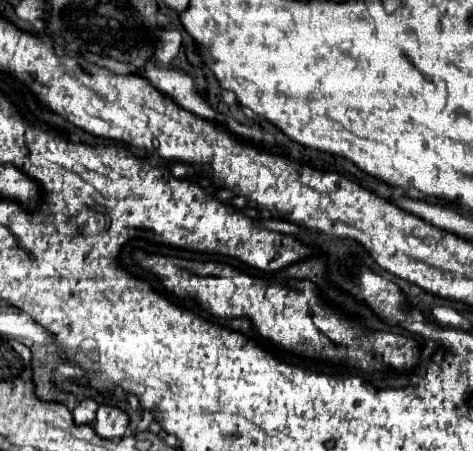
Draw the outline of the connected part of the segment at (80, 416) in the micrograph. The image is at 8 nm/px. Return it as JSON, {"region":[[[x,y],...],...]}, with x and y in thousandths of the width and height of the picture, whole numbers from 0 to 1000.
{"region":[[[195,885],[173,889],[173,894],[152,911],[156,938],[161,938],[161,942],[195,942],[195,938],[199,938],[203,907],[207,907],[207,894],[203,894],[203,889],[195,889]]]}

